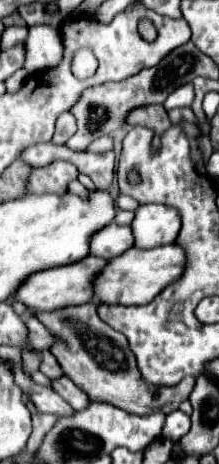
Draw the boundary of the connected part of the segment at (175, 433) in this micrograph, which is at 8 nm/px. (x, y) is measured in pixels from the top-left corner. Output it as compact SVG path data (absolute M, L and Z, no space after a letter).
M172 411L166 415L166 423L164 423L164 437L170 441L178 441L182 435L186 435L186 431L190 431L190 417L184 411Z

